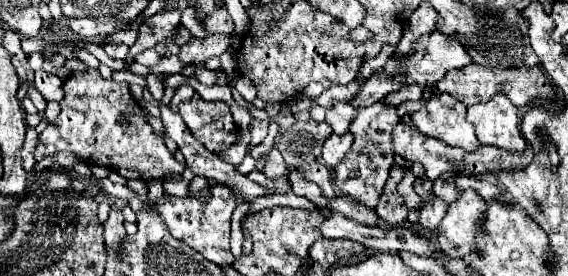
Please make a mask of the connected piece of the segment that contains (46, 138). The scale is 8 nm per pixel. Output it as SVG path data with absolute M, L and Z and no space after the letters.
M86 68L78 76L64 80L64 92L66 96L60 102L62 112L38 136L34 152L38 162L56 152L78 152L80 160L110 166L110 170L118 170L128 180L158 180L162 184L170 174L182 174L186 170L186 162L178 162L146 122L146 114L132 98L128 82L116 84L114 80L102 78L98 70Z

